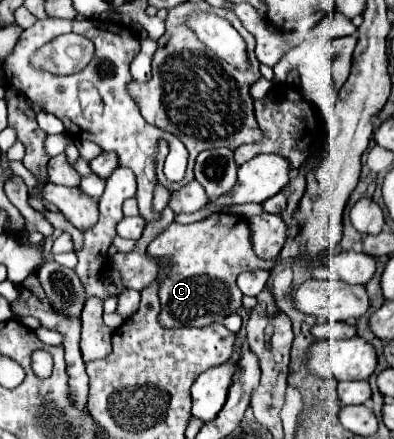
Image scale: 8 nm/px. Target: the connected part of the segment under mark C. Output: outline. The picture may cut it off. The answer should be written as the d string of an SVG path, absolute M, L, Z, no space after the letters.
M213 214L187 226L173 222L147 246L147 256L157 264L171 264L159 284L159 322L167 328L201 328L213 322L221 322L241 306L243 294L235 284L237 276L245 270L271 270L275 266L275 262L261 260L253 252L247 220L233 214Z

